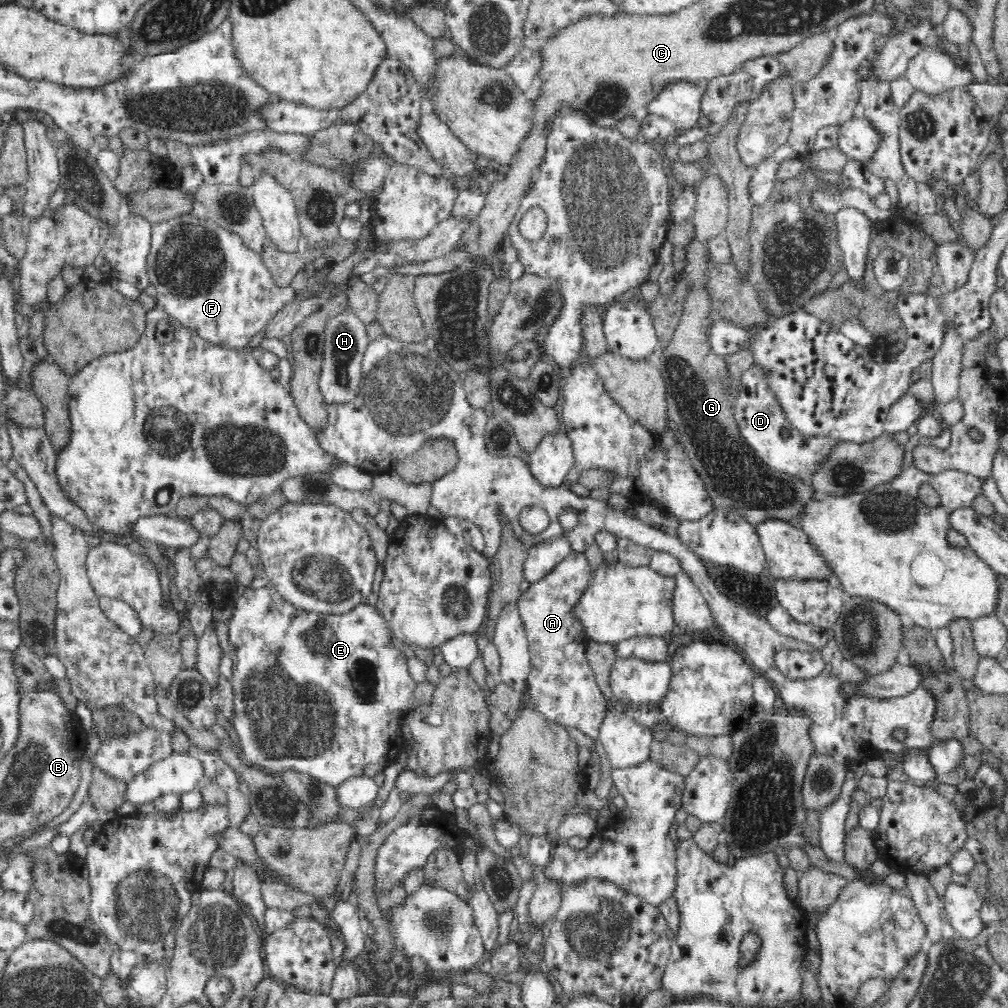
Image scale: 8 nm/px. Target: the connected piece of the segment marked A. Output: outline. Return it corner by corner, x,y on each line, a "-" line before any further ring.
573,550
539,581
531,583
516,600
516,605
528,640
530,673
527,692
532,709
548,721
574,727
596,740
606,719
608,704
586,657
591,639
574,612
590,586
592,575
585,553

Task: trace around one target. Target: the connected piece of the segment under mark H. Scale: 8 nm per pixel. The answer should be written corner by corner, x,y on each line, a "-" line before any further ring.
348,305
340,314
326,319
323,338
323,361
318,387
327,404
347,404
358,396
362,361
369,345
366,324

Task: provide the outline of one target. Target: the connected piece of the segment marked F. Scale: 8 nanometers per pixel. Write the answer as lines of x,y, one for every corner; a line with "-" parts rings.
193,213
154,223
147,275
157,290
157,303
170,317
228,349
250,348
254,334
298,295
291,286
278,288
261,255
242,245
238,236

